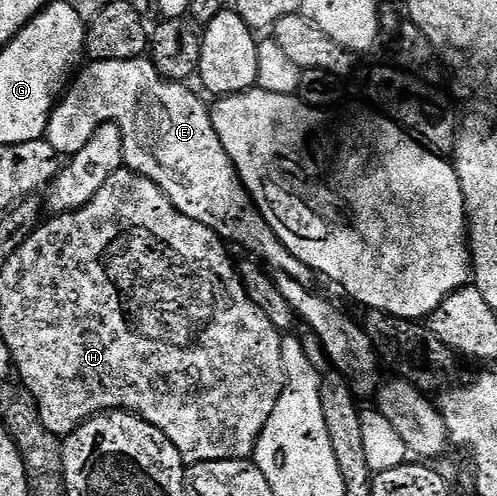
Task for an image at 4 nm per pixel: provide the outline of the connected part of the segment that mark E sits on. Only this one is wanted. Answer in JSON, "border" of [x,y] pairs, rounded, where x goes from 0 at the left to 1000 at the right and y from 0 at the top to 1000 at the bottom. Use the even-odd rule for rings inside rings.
{"border":[[[298,115],[254,123],[195,119],[175,131],[177,137],[171,133],[143,161],[141,173],[105,222],[93,278],[115,313],[123,317],[151,313],[181,284],[203,248],[233,248],[245,268],[247,335],[260,345],[310,365],[310,373],[318,373],[318,381],[334,389],[338,403],[368,433],[414,454],[461,492],[477,490],[479,496],[509,506],[519,520],[533,522],[523,526],[537,532],[549,548],[579,554],[608,573],[618,573],[620,560],[630,560],[632,548],[608,526],[600,526],[600,518],[579,508],[575,494],[567,494],[563,480],[547,468],[543,454],[527,438],[527,429],[507,403],[507,393],[491,379],[491,367],[483,363],[483,353],[463,325],[447,284],[439,284],[439,268],[427,250],[421,210],[416,206],[410,210],[378,177],[376,165],[330,157]]]}

